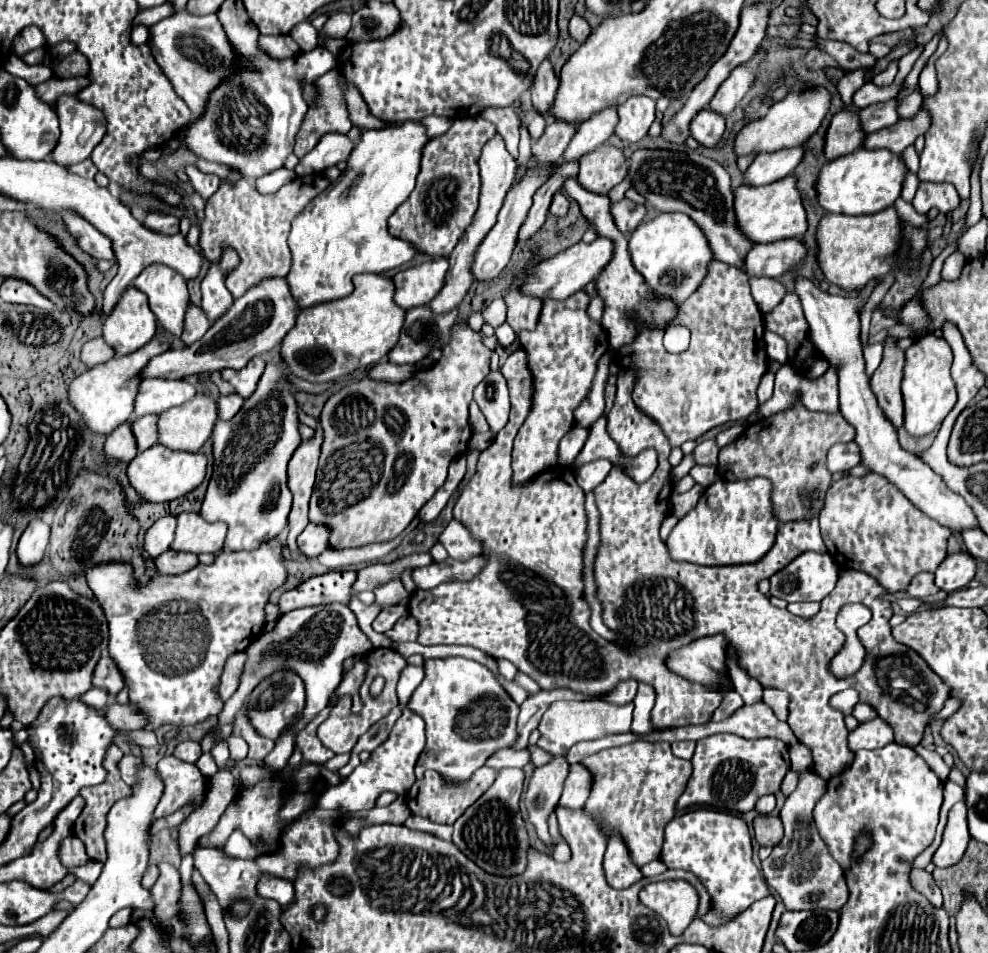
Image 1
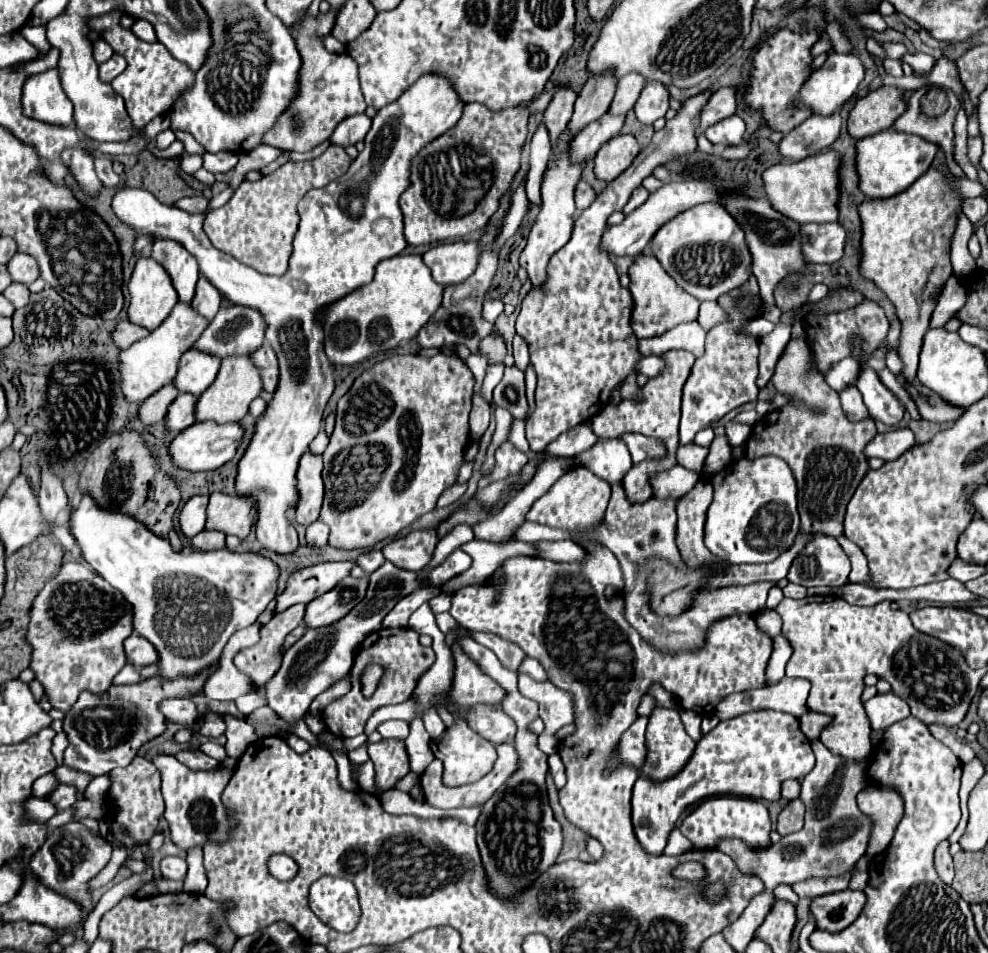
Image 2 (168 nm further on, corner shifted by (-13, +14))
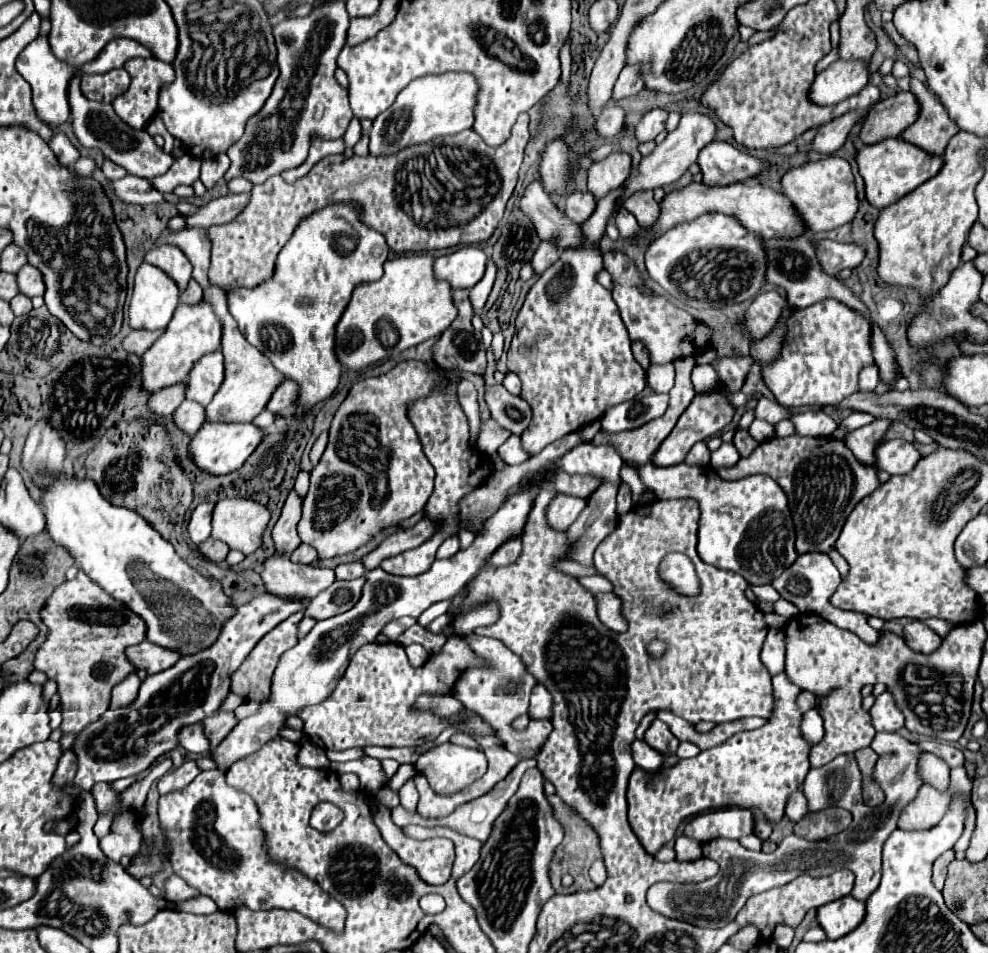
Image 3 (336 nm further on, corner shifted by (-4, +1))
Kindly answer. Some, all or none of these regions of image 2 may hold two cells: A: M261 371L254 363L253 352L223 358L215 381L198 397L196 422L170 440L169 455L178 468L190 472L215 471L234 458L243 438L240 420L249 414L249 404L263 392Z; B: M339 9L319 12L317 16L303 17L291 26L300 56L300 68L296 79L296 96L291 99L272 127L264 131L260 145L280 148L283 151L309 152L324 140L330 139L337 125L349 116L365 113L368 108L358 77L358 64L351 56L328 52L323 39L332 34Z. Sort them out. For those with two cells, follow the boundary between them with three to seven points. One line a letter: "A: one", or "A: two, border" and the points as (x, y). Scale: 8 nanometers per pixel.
A: two, border (196, 422), (205, 419), (214, 420), (219, 423), (228, 421), (238, 422)
B: one

